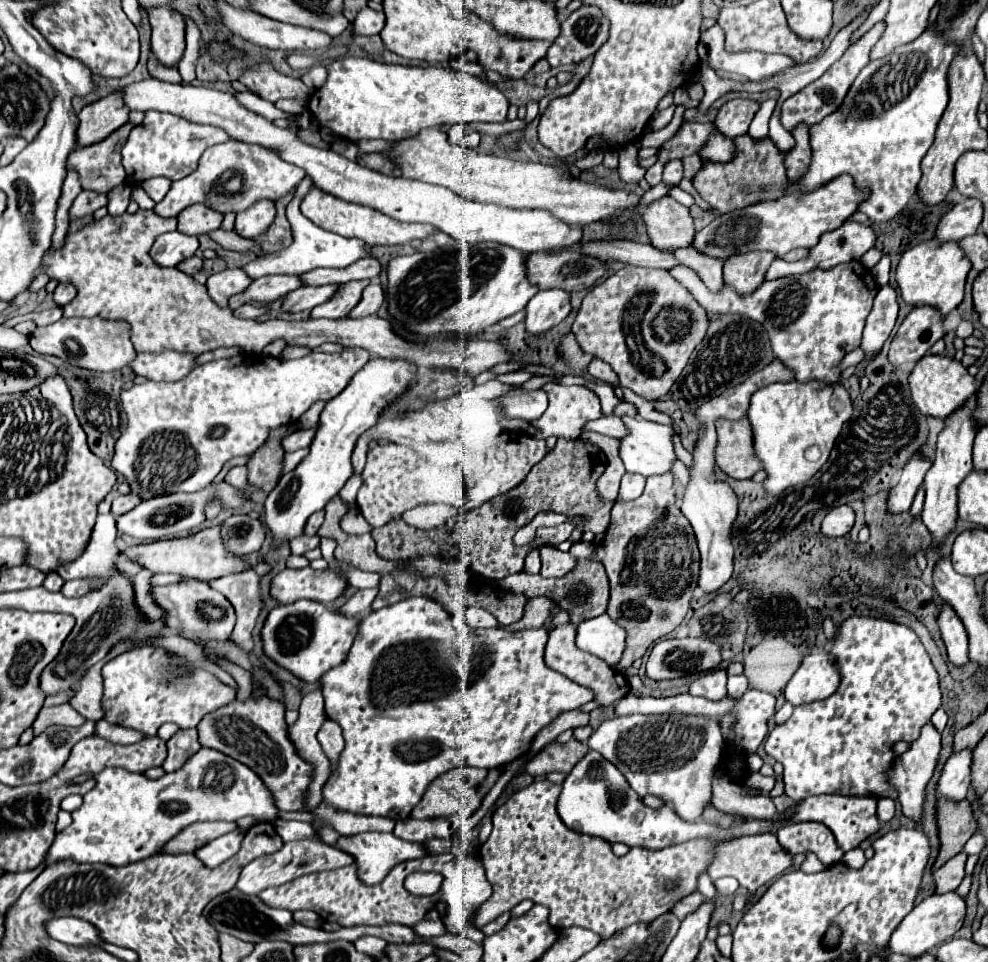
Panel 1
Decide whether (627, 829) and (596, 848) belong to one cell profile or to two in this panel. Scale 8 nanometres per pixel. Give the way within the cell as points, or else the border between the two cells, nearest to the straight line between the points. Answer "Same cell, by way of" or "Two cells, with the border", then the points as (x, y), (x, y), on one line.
Two cells, with the border (563, 784), (562, 792), (557, 800), (557, 812), (562, 823), (568, 829), (576, 831), (576, 833), (599, 837), (611, 844)

